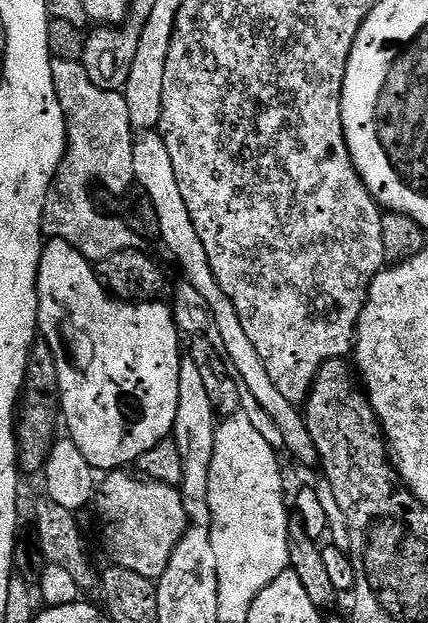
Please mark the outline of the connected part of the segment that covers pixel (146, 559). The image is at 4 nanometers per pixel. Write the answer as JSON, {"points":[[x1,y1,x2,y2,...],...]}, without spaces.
{"points":[[129,472,106,473,104,477,100,479,99,489,96,491,96,494,95,494,95,507,97,506,97,514,99,517,101,517,101,534,103,537,105,537,105,550,107,553,110,554,111,557,113,557,113,559,111,559,112,565,122,566,123,568,127,568,131,572,139,572,139,576,147,576,148,578,156,580,163,576,163,572,167,572,167,564,171,560,171,552,175,552,175,544,179,544,179,540,182,538,182,536,184,536,185,530,189,526,189,521,187,520,187,508,183,508,183,500,181,499,181,492,180,492,180,489,178,489,178,487,168,486,167,484,159,484,158,482,150,482,141,476,136,476,137,478,132,478,131,475,125,474,125,473,129,473]]}

